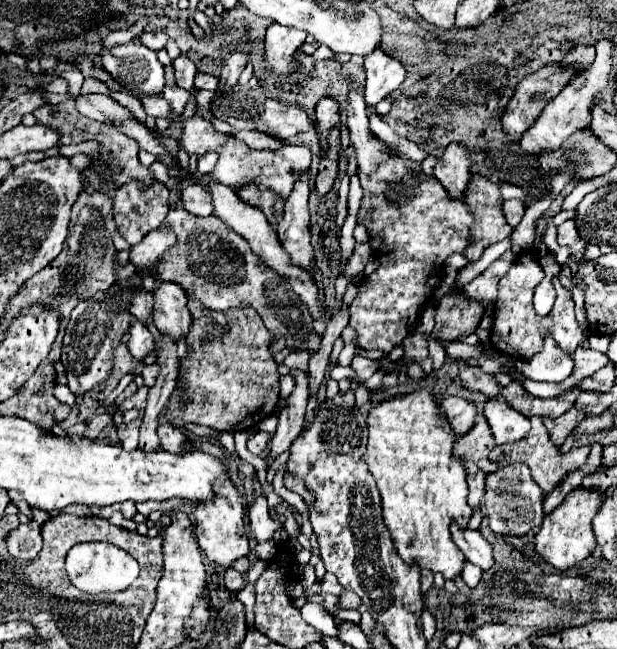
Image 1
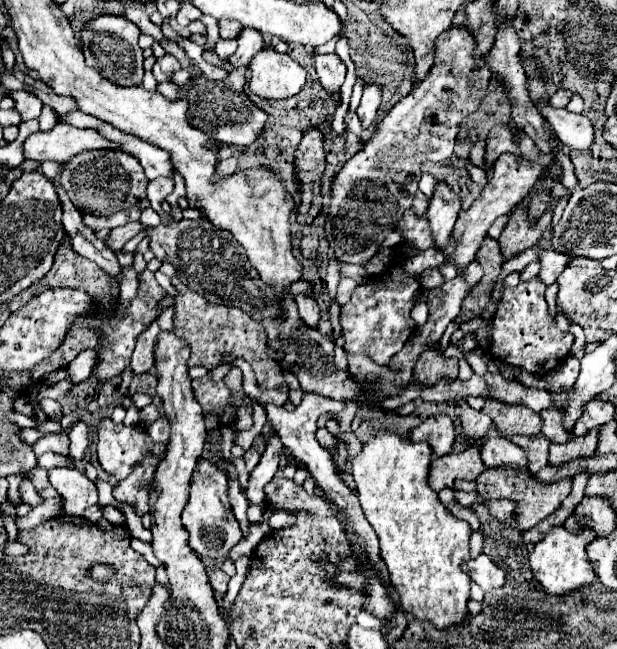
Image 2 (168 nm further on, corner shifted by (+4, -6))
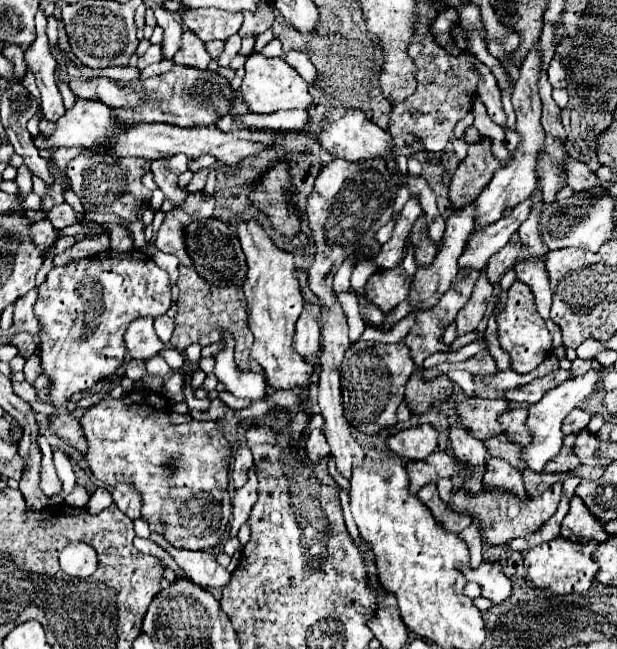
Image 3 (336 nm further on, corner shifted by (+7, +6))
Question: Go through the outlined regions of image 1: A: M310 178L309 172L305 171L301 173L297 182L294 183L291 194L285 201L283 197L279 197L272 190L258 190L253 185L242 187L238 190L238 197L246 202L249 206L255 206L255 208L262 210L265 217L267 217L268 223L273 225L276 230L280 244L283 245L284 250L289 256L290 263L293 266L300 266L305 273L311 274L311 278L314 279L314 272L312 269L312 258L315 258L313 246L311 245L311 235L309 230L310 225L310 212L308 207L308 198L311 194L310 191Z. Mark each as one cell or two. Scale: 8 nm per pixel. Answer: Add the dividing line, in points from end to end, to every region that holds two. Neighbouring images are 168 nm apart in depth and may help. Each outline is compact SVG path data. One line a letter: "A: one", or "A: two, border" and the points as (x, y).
A: two, border (285, 201), (282, 216), (274, 226)

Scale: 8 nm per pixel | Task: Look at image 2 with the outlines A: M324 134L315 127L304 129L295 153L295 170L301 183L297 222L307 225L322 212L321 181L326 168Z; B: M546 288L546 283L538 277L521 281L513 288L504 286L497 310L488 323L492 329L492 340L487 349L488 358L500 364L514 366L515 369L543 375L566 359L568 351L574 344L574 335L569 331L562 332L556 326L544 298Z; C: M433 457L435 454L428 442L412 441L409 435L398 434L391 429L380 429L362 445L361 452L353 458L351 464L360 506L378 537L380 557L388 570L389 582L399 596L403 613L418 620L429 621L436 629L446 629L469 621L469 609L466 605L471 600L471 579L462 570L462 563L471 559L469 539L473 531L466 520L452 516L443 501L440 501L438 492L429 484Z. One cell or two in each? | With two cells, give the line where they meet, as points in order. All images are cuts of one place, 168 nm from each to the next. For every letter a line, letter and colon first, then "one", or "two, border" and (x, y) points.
A: one
B: one
C: one

